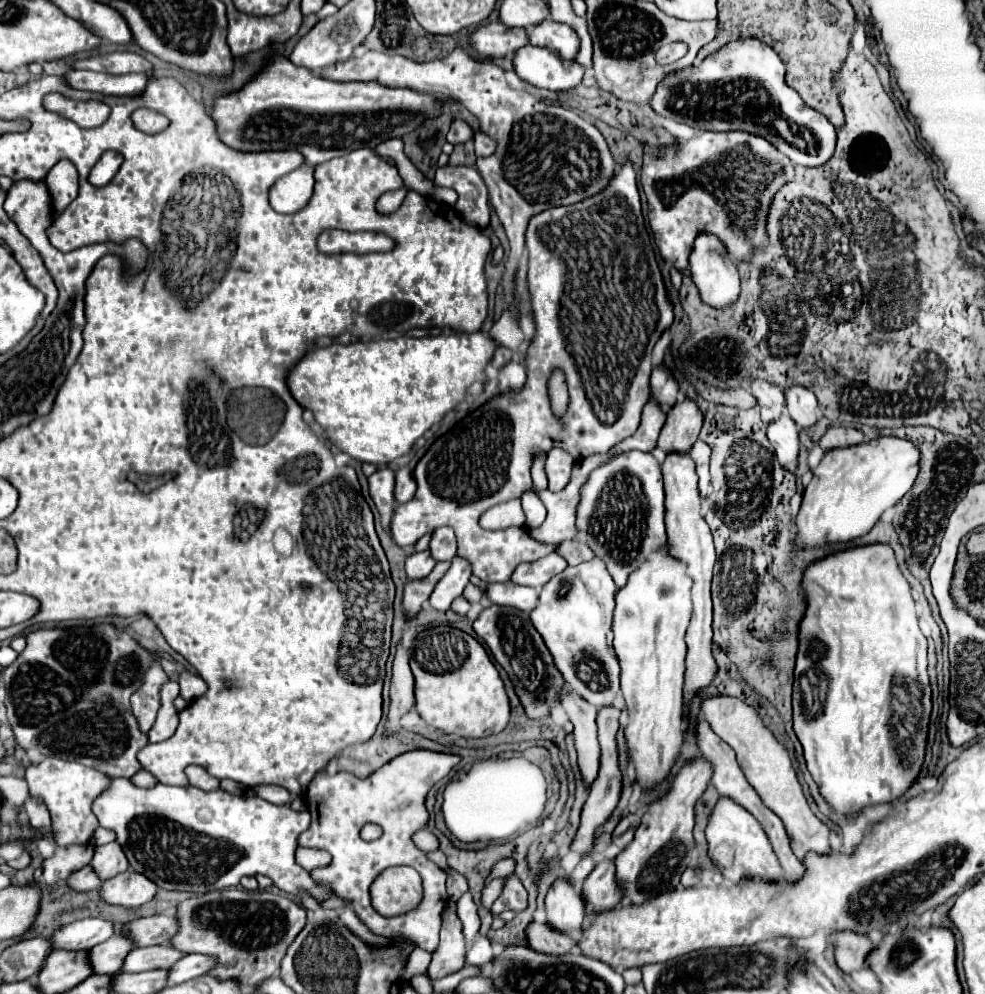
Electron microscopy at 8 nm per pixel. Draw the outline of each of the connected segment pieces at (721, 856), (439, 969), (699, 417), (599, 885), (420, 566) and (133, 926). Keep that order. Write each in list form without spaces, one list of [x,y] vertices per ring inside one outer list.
[[[719,798],[715,808],[709,814],[709,822],[705,828],[707,844],[709,844],[709,858],[715,866],[723,872],[725,882],[739,884],[743,876],[761,878],[761,880],[781,880],[783,870],[779,866],[779,860],[769,844],[769,838],[765,836],[759,822],[737,802],[731,802],[731,798]]]
[[[449,902],[443,910],[443,926],[441,926],[441,944],[433,952],[433,960],[429,964],[427,974],[431,978],[447,976],[465,966],[465,938],[461,932],[461,922],[455,914],[455,904]]]
[[[683,398],[667,412],[665,426],[659,436],[659,448],[663,452],[689,452],[703,426],[703,412],[691,398]]]
[[[605,858],[595,866],[583,884],[583,898],[587,910],[609,910],[623,900],[623,890],[615,882],[615,858]]]
[[[423,550],[423,552],[413,552],[407,556],[407,562],[405,562],[405,570],[407,570],[407,578],[409,580],[421,580],[425,578],[433,566],[437,562],[431,558],[431,552],[429,550]]]
[[[147,916],[123,924],[119,932],[135,946],[155,946],[165,944],[175,934],[175,926],[177,922],[173,916]]]

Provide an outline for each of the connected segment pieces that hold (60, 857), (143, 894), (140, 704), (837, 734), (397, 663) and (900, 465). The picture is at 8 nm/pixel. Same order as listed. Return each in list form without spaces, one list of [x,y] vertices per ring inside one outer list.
[[[57,846],[55,854],[43,862],[43,880],[57,888],[71,872],[87,866],[93,858],[95,846]]]
[[[133,870],[105,880],[99,888],[99,896],[103,902],[123,908],[139,908],[153,900],[155,892],[157,886],[149,878],[143,878],[143,874]]]
[[[157,660],[149,666],[149,670],[145,672],[145,680],[143,686],[131,696],[131,710],[133,716],[139,722],[141,732],[149,732],[149,728],[153,726],[155,718],[157,718],[157,710],[161,706],[159,700],[159,688],[161,684],[165,684],[169,678],[163,672],[163,668],[157,664]]]
[[[867,544],[867,546],[853,546],[847,550],[833,552],[805,568],[801,588],[807,598],[807,608],[805,614],[799,622],[799,650],[797,650],[797,662],[795,662],[795,682],[793,682],[793,728],[803,744],[807,768],[813,776],[813,780],[819,784],[821,794],[825,800],[833,806],[833,810],[839,816],[849,816],[849,814],[859,814],[863,806],[867,804],[883,804],[883,802],[893,802],[899,796],[907,792],[907,788],[913,784],[923,764],[925,756],[925,740],[927,740],[927,724],[932,712],[932,692],[930,688],[929,675],[927,672],[927,614],[918,614],[916,603],[911,598],[909,592],[909,582],[899,570],[895,552],[889,544]]]
[[[403,644],[397,646],[395,660],[393,660],[393,676],[391,676],[391,688],[389,688],[389,714],[385,722],[385,734],[393,736],[401,730],[399,720],[403,714],[407,714],[413,706],[413,674],[409,670],[409,658]]]
[[[881,436],[877,440],[825,452],[819,466],[813,470],[813,478],[805,488],[803,504],[795,518],[803,546],[821,546],[837,542],[845,544],[867,534],[875,526],[879,516],[887,508],[897,504],[911,490],[917,474],[919,474],[919,448],[913,442],[895,436]]]

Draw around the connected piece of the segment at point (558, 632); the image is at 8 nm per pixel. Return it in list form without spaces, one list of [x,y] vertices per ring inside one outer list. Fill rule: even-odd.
[[[591,560],[585,562],[585,566],[569,566],[563,574],[551,578],[551,582],[547,582],[539,594],[537,608],[531,612],[531,622],[543,636],[565,682],[595,708],[611,706],[619,692],[619,660],[613,650],[611,632],[615,608],[613,596],[615,582],[609,576],[607,566],[603,566],[601,560]],[[579,654],[595,654],[595,658],[603,662],[603,670],[607,670],[607,684],[603,684],[603,690],[591,690],[583,678],[575,678],[575,658],[579,658]]]

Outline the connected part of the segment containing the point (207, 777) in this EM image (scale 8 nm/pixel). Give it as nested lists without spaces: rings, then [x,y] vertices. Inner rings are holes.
[[[187,766],[185,774],[189,782],[199,790],[219,790],[219,780],[211,778],[211,774],[207,774],[207,770],[203,770],[201,766]]]

